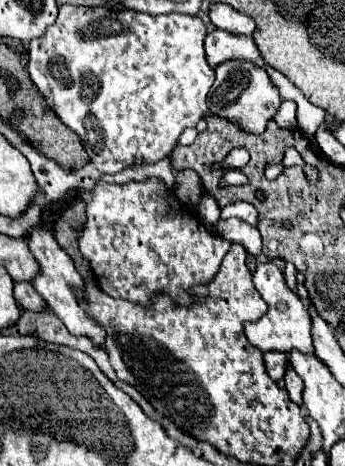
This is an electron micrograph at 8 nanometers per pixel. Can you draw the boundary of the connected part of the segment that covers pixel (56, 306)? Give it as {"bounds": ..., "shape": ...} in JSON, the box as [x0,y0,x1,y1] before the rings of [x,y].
{"bounds":[27,226,105,346],"shape":[[[43,226],[35,228],[35,232],[31,232],[31,236],[27,236],[27,244],[29,244],[29,250],[33,252],[35,260],[39,262],[39,268],[41,268],[39,276],[35,276],[35,280],[33,280],[35,290],[43,296],[47,306],[61,318],[61,322],[67,326],[67,330],[71,334],[89,336],[97,346],[103,346],[105,330],[99,324],[95,324],[91,318],[87,318],[87,314],[83,312],[83,308],[79,306],[79,300],[75,296],[75,290],[83,286],[83,278],[75,270],[71,256],[57,244],[55,236],[51,232],[47,232]]]}

